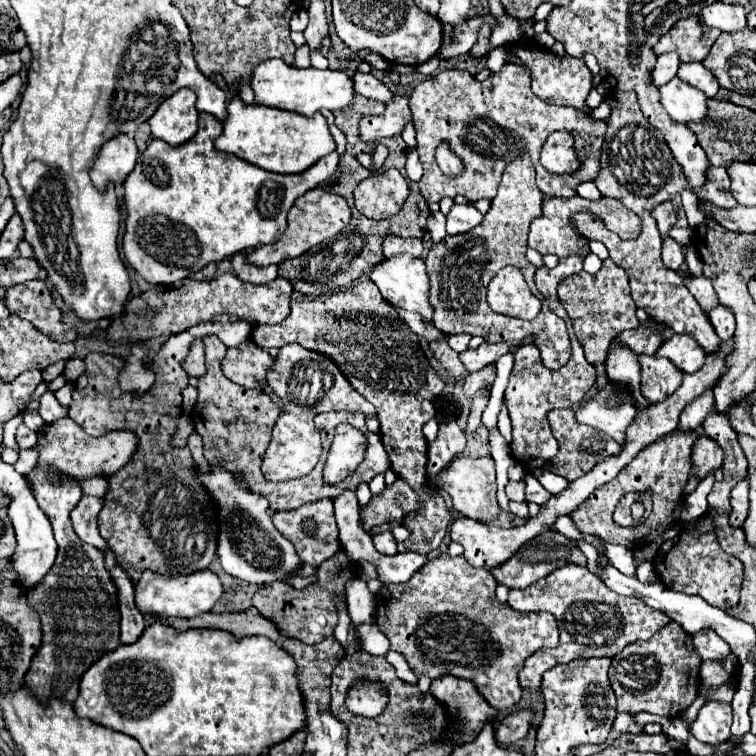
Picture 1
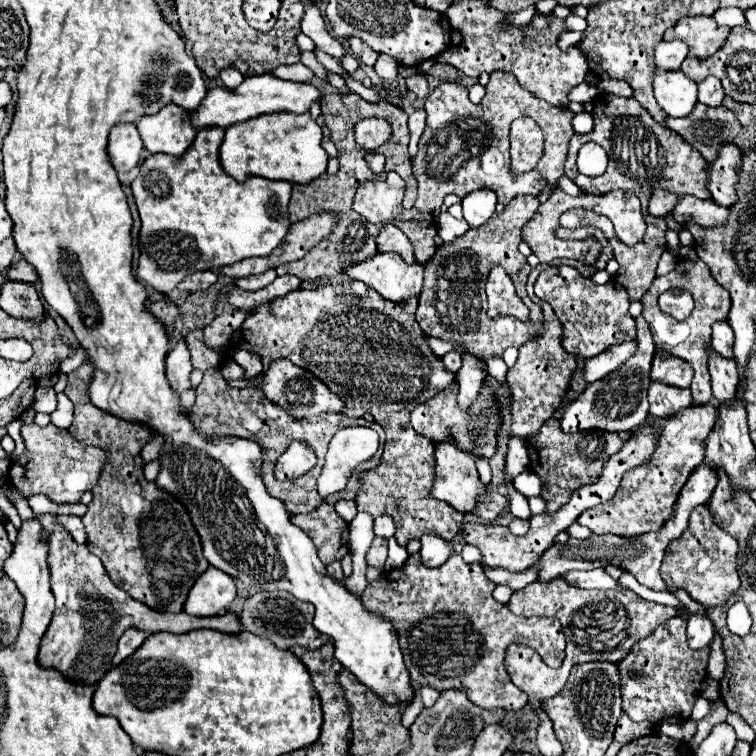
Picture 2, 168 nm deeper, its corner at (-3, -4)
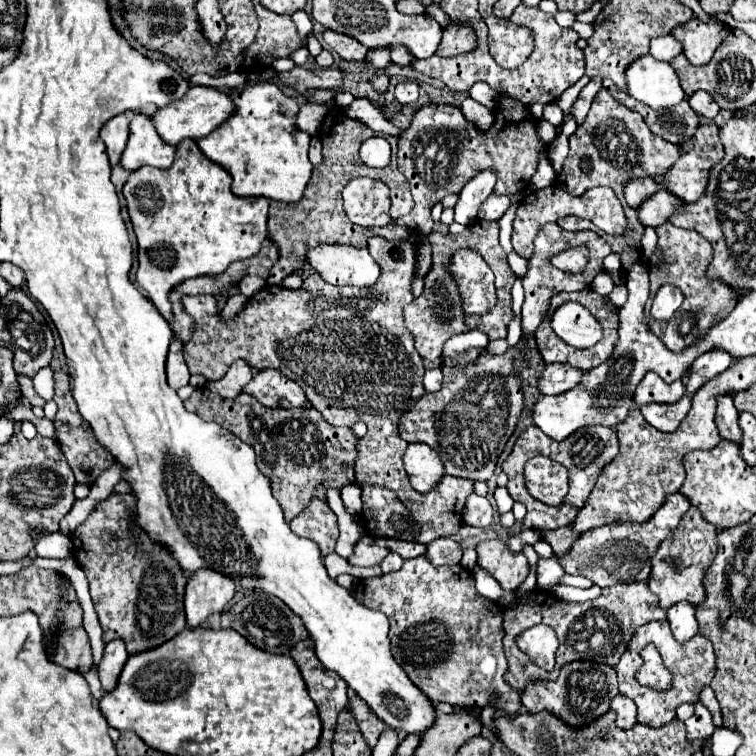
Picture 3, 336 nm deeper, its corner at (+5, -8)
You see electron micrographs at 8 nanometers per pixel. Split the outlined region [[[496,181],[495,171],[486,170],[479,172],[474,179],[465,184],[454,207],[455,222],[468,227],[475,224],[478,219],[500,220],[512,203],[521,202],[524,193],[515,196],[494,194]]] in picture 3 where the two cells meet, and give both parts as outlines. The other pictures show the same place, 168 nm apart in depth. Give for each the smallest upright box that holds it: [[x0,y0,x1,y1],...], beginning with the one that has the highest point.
[[454,170,496,227],[478,193,524,220]]

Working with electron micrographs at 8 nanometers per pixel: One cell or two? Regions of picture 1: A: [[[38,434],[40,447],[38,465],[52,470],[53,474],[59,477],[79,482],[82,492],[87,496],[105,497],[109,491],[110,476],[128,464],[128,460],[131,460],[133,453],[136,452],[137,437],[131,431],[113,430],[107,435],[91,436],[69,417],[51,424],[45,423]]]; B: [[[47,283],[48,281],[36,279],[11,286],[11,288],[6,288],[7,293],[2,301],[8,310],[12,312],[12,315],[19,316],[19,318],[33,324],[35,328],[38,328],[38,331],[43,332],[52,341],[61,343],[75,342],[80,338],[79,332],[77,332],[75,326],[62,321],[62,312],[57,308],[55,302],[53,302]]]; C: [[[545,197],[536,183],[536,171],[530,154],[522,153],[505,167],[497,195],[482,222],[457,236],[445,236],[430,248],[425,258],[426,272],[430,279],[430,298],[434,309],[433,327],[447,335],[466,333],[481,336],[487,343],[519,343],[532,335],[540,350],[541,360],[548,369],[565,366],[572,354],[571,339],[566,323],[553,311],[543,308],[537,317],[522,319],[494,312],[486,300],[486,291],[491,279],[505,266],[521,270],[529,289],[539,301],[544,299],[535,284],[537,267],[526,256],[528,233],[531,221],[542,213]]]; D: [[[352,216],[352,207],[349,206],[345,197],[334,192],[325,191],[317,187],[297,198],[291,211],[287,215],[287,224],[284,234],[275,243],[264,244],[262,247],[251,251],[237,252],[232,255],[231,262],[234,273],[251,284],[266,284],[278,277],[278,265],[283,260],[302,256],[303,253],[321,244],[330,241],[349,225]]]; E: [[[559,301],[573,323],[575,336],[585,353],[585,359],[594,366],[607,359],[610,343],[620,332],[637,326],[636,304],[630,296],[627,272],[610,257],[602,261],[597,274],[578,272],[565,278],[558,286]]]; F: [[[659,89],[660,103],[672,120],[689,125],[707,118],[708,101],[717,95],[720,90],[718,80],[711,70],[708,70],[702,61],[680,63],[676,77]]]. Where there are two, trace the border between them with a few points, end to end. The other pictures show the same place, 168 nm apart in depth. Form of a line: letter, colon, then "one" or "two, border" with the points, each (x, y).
A: two, border (109, 477), (94, 473), (78, 481)
B: one
C: one
D: two, border (249, 252), (246, 259), (253, 264), (263, 266), (272, 263), (277, 265)
E: one
F: two, border (676, 77), (678, 76), (684, 82), (693, 85), (710, 98)

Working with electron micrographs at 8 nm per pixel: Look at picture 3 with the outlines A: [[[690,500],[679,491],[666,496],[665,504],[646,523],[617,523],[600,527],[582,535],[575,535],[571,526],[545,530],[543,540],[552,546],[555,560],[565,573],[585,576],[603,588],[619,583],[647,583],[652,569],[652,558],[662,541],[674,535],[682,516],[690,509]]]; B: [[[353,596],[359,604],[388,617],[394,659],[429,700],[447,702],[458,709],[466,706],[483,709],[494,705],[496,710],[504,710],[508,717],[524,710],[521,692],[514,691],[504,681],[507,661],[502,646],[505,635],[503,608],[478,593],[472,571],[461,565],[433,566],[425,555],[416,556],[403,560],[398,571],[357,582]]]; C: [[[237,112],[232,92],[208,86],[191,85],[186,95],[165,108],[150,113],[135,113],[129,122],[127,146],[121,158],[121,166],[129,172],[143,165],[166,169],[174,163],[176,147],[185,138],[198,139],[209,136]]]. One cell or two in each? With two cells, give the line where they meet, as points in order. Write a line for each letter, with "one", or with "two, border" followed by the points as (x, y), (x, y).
A: two, border (579, 535), (564, 553), (555, 557)
B: one
C: two, border (151, 114), (150, 119), (157, 133), (175, 147)

